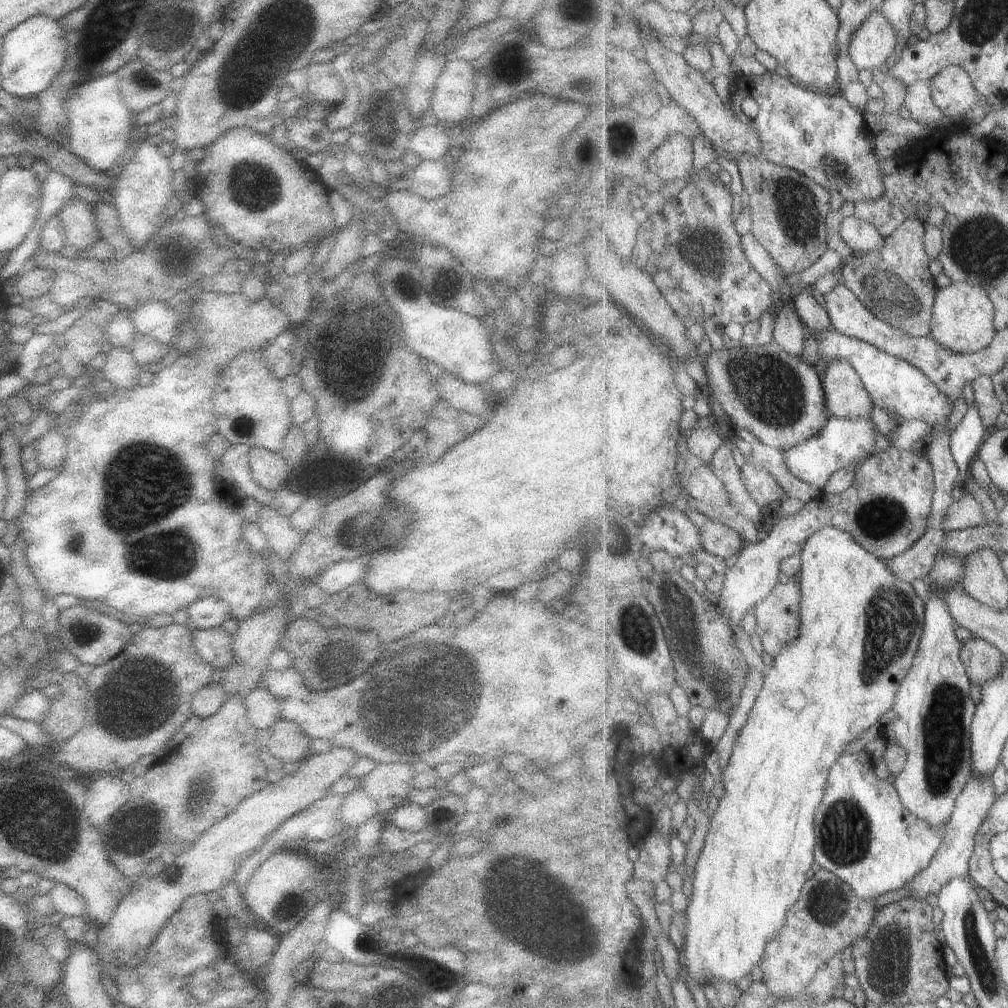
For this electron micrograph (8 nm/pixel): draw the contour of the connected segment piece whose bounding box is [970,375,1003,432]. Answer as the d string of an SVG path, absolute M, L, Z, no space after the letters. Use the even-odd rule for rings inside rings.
M983 375L970 381L975 393L976 406L980 410L983 426L990 432L998 427L997 416L1003 412L1003 404L994 389L992 376Z

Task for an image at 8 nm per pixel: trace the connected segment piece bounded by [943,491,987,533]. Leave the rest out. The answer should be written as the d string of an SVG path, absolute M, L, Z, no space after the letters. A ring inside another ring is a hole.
M965 491L947 511L947 516L943 520L943 530L947 533L979 525L987 526L981 505L969 492Z

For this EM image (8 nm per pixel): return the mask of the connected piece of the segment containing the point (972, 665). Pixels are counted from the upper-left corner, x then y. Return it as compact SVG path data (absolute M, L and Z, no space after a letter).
M974 635L964 643L960 657L965 663L972 683L981 689L999 676L1005 660L1001 650Z

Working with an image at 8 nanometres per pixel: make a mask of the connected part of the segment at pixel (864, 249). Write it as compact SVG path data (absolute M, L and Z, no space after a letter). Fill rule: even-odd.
M855 214L842 220L839 228L842 240L852 249L853 255L869 254L881 250L883 238L875 226Z

